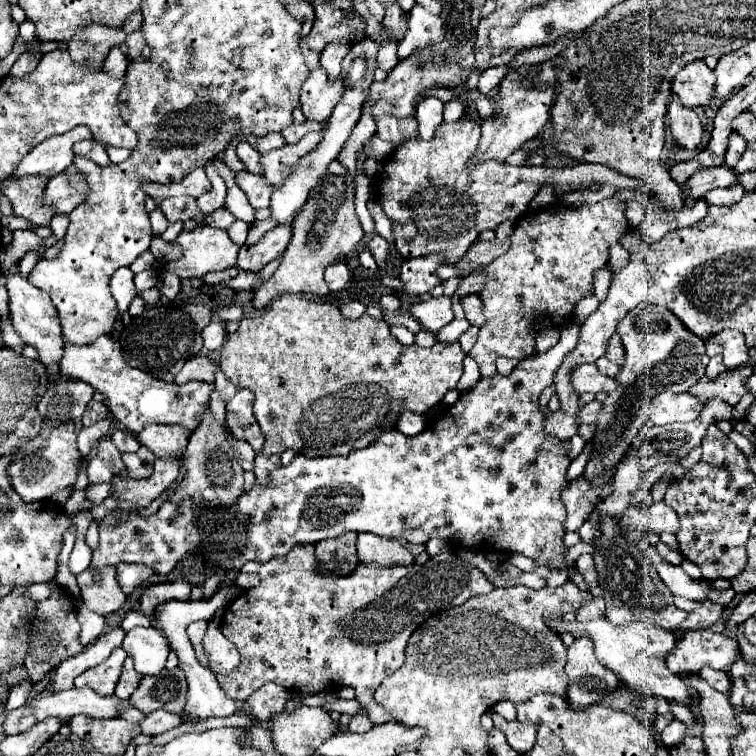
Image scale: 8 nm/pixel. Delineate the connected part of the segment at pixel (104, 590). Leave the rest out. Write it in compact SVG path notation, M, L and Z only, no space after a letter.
M106 566L99 570L100 582L93 581L96 570L87 568L76 576L77 584L81 590L82 602L88 606L88 610L98 612L102 616L108 616L124 606L128 596L120 590L116 582L116 568Z

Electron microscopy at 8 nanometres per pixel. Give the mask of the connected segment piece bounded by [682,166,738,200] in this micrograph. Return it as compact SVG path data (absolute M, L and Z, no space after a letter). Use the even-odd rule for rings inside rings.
M716 166L716 168L704 168L698 170L696 174L692 174L692 178L688 178L688 182L682 186L682 200L698 200L702 198L706 192L718 188L718 186L730 186L734 184L738 178L732 174L732 170L728 166Z

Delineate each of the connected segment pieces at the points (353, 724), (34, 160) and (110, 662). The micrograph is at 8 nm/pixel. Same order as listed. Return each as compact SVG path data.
M362 710L362 712L358 712L358 714L352 716L348 730L350 730L350 732L364 732L364 730L370 730L372 724L374 724L374 722L368 718L366 710Z
M76 126L76 130L70 130L68 134L58 134L44 140L28 156L24 156L14 176L22 178L40 174L52 178L60 174L64 168L72 164L72 146L80 140L92 140L92 132L88 130L88 126Z
M116 648L116 650L108 656L108 660L104 660L102 664L98 664L98 666L82 672L82 674L74 680L74 686L76 686L76 688L90 686L92 690L96 690L96 692L102 694L102 696L114 694L114 686L116 686L116 682L118 682L118 678L120 678L124 658L126 658L124 648Z

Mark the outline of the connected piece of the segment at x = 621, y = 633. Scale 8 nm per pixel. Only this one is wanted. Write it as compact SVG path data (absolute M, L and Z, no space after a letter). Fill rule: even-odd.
M598 618L598 620L590 620L590 622L552 620L552 622L548 622L548 626L552 630L556 630L558 634L570 632L576 638L590 636L594 640L594 652L596 652L598 660L612 672L616 670L620 680L626 686L632 686L632 690L638 690L640 694L648 694L648 690L650 690L656 696L662 696L670 702L682 704L682 706L690 706L694 702L694 696L692 696L690 688L686 686L686 682L680 676L672 674L664 660L668 650L672 650L672 646L676 644L674 632L652 626L648 622L632 622L628 626L616 626L616 624L610 624L606 618Z

